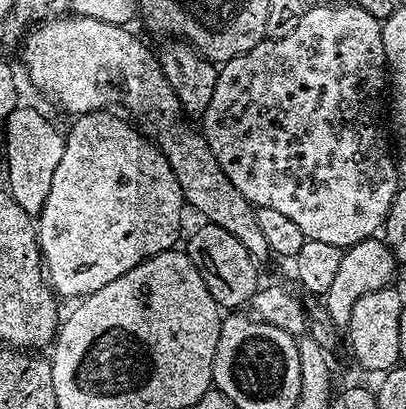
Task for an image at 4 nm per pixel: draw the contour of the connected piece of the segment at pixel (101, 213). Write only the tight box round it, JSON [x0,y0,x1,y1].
[37,109,185,301]

